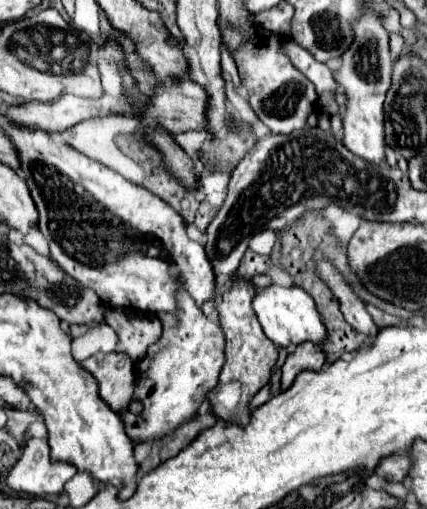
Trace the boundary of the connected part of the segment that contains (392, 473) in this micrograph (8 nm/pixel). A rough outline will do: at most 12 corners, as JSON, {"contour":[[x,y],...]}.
{"contour":[[406,454],[380,460],[374,474],[388,482],[404,482],[410,460]]}

